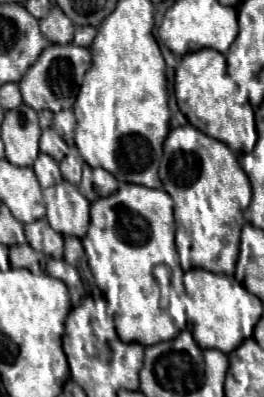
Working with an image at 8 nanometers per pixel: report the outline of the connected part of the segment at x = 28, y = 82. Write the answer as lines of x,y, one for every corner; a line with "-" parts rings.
50,44
42,52
42,56
36,60
36,64
32,64
20,80
20,92
22,92
24,104
34,108
36,112
44,108
52,112
72,108
78,88
82,86
82,78
88,68
90,68
90,50
88,48
76,46
76,44
66,44
66,46

